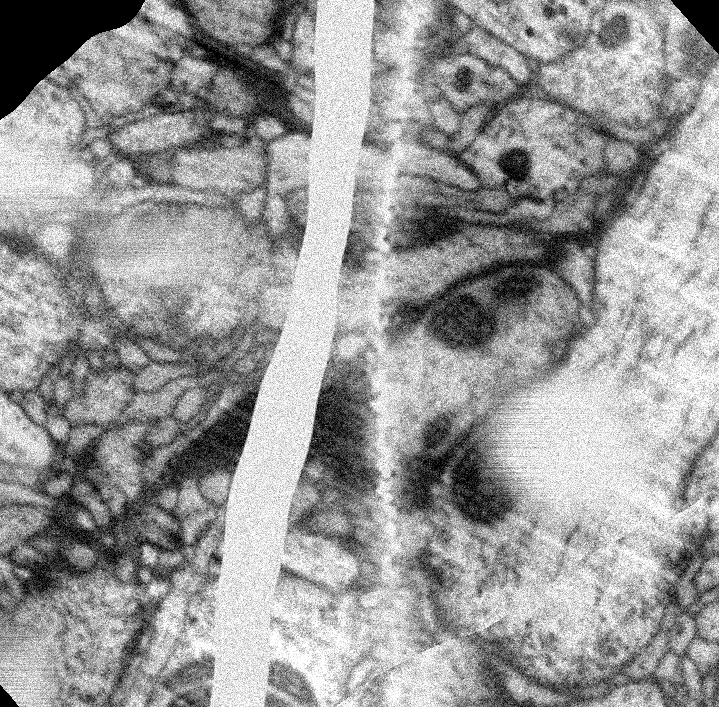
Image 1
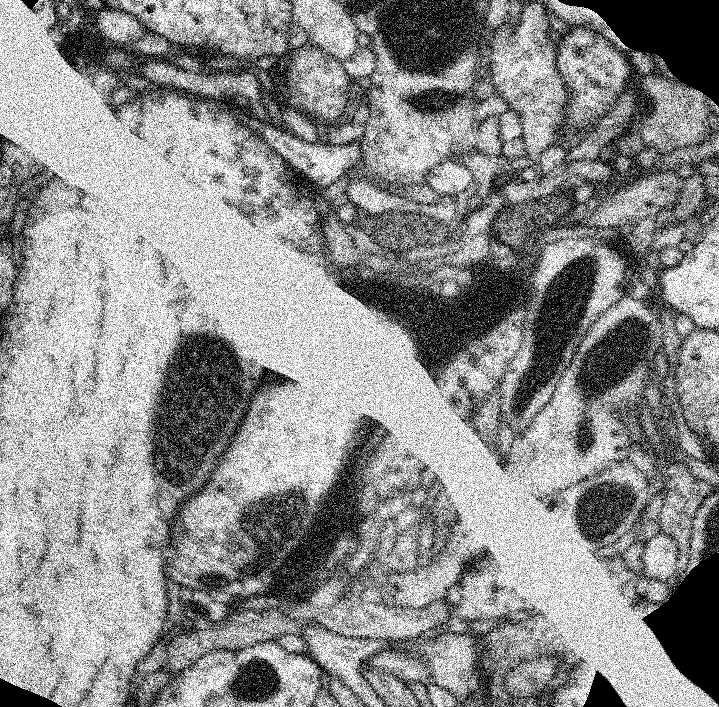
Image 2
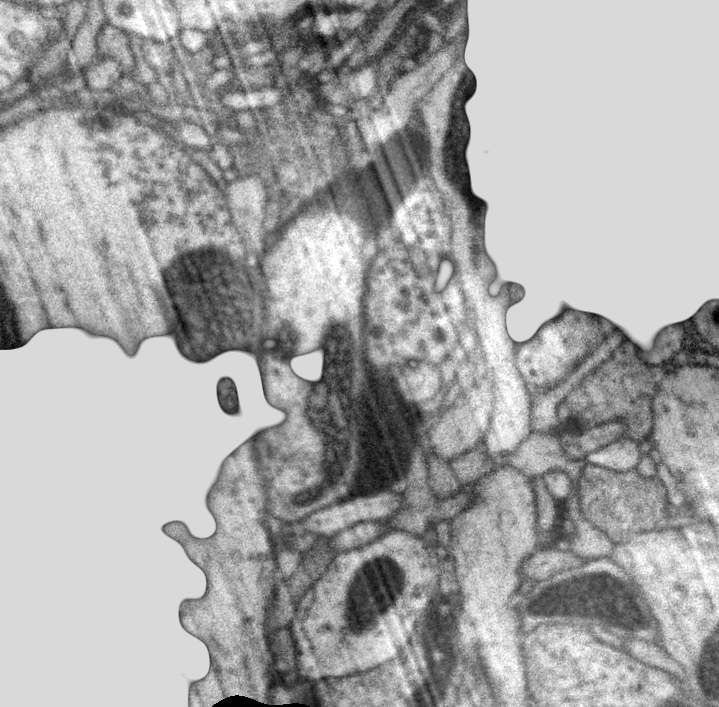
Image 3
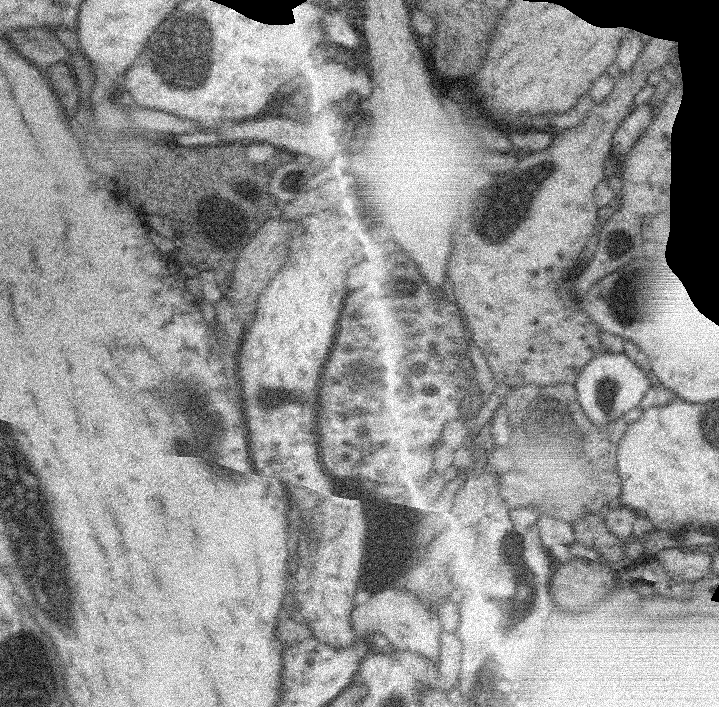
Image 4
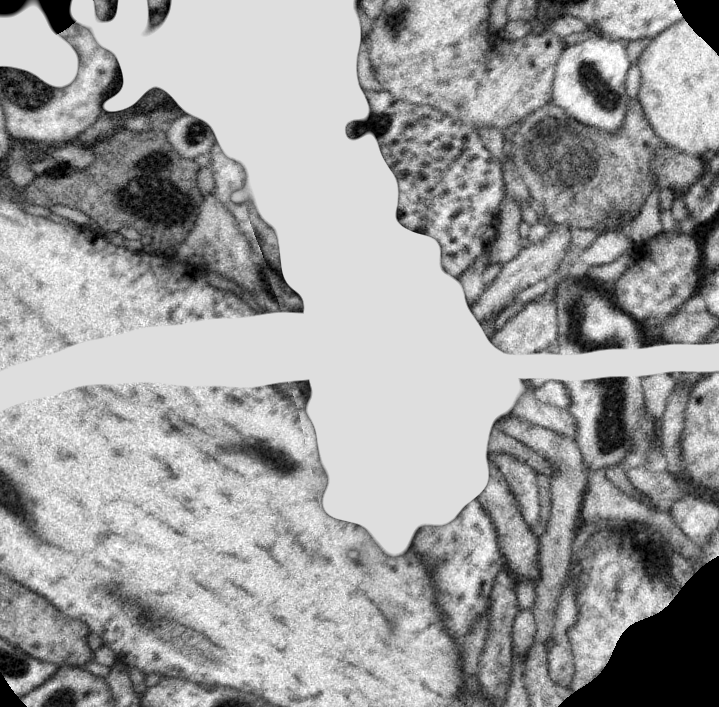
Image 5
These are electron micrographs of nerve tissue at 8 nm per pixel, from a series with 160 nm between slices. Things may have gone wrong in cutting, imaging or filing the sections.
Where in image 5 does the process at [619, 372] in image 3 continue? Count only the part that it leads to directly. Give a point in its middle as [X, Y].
[580, 176]

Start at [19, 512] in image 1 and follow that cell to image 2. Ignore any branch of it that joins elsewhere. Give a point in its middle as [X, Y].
[653, 194]

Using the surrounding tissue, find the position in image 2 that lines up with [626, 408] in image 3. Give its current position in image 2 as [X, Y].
[540, 658]

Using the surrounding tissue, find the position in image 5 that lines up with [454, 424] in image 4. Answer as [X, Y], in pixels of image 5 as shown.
[488, 211]

